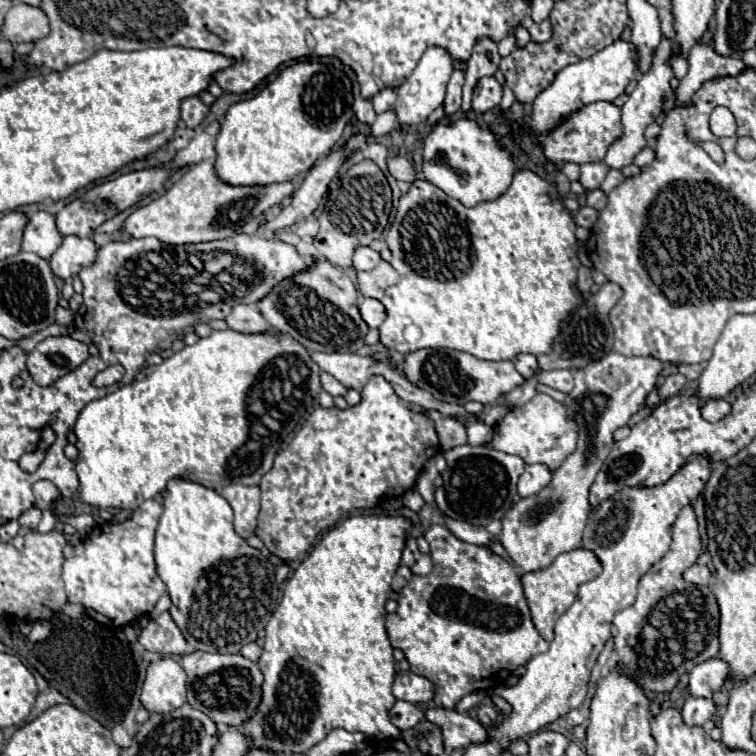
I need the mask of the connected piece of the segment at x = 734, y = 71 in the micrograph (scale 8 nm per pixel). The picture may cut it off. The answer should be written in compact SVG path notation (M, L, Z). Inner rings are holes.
M709 42L693 46L687 60L689 60L689 72L675 88L675 106L689 102L705 80L717 76L737 76L746 68L739 58L719 56Z

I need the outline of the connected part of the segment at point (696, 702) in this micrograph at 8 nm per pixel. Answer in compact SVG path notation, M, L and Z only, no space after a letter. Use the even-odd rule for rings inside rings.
M689 696L683 704L683 720L689 726L701 726L705 720L711 720L715 714L717 706L711 698L697 698L697 696Z

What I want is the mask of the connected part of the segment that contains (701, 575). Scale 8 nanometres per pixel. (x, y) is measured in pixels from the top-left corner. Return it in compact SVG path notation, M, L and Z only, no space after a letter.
M693 564L685 574L683 578L687 582L693 582L693 584L709 584L711 580L711 570L707 566L699 566L699 564Z

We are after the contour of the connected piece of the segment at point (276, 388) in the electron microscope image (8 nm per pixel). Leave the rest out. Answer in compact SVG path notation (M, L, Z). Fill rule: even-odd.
M213 330L207 338L199 338L193 346L185 346L183 350L175 352L171 358L163 360L163 364L159 366L145 366L131 384L121 386L119 390L89 402L83 412L79 414L79 420L75 424L75 434L77 434L77 448L79 448L79 458L75 460L77 466L77 476L79 476L79 492L81 492L81 500L85 504L91 504L95 508L129 508L135 510L139 504L143 504L145 500L153 498L155 494L163 492L167 482L171 478L177 476L189 476L193 482L199 482L207 488L213 488L220 492L229 486L229 484L245 484L245 486L255 486L259 484L259 480L263 478L263 474L267 474L273 466L273 458L283 442L283 438L287 438L297 422L301 420L301 416L309 408L315 404L319 392L321 392L321 382L319 382L319 366L311 360L307 348L303 348L303 344L299 344L297 340L291 340L291 336L283 334L283 332L263 332L263 334L243 334L243 332L235 332L235 330Z

